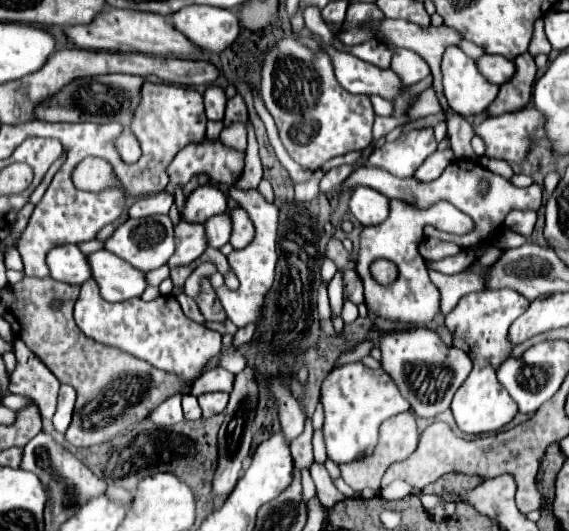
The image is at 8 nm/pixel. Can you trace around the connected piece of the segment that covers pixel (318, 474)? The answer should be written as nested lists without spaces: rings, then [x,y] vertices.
[[[313,464],[313,466],[311,466],[311,478],[313,478],[315,486],[317,486],[319,500],[321,500],[327,508],[333,508],[339,500],[345,498],[345,496],[333,486],[333,482],[331,482],[331,478],[329,478],[325,466],[317,466],[317,464]]]

